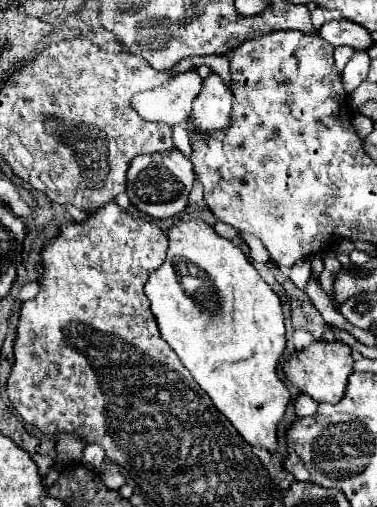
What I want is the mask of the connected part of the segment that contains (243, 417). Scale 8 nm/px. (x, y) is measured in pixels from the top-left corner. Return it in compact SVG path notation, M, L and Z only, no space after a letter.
M192 220L176 222L168 230L168 242L166 262L150 274L144 288L162 338L172 346L192 378L212 398L212 404L232 422L240 436L250 446L276 452L276 430L290 404L290 392L278 376L278 364L286 348L280 298L260 278L242 248L226 238L220 238L212 226Z

